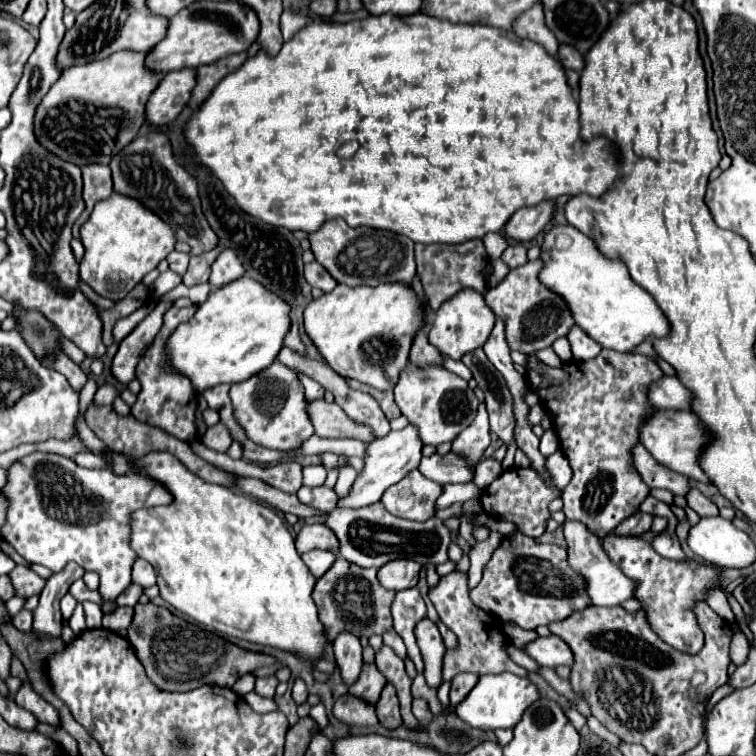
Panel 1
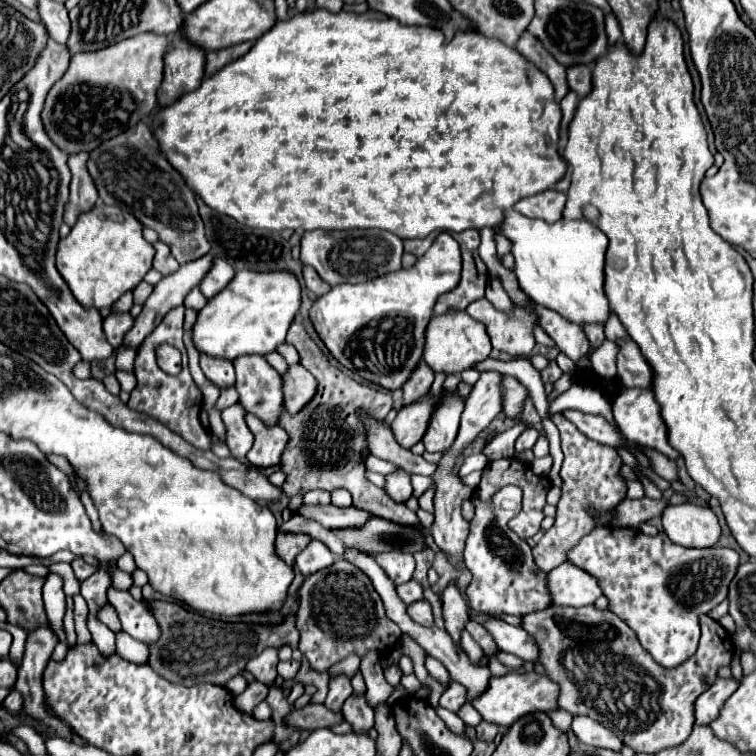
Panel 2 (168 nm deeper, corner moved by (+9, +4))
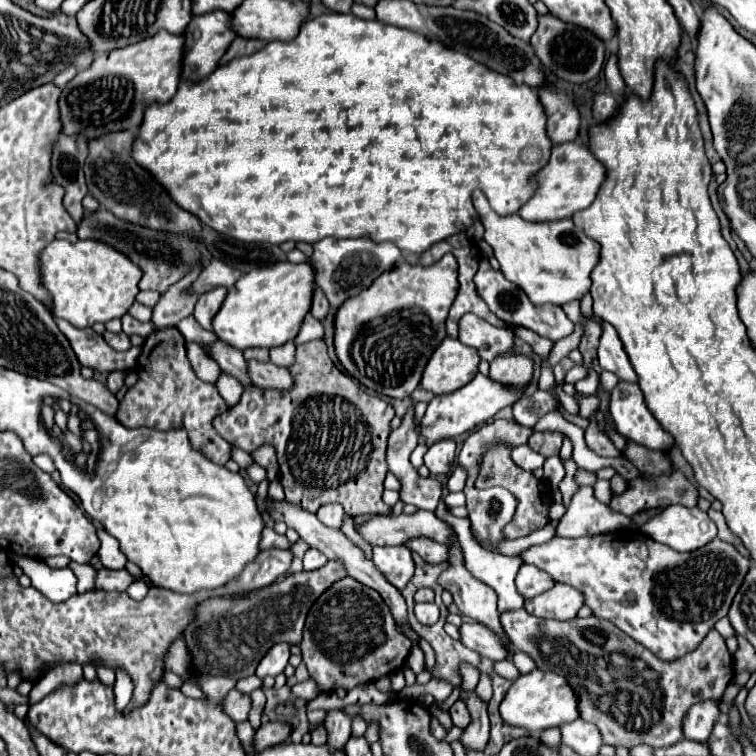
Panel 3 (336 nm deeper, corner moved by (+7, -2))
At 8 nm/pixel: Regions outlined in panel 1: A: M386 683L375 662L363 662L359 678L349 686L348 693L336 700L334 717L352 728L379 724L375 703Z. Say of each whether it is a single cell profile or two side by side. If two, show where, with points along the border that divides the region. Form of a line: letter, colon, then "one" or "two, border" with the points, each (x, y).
A: two, border (348, 693), (352, 693), (374, 704)

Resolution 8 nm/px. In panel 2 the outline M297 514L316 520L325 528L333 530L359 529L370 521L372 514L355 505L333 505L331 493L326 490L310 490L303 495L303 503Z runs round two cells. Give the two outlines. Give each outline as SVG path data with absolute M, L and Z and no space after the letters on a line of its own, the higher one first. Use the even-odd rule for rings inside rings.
M310 490L303 495L303 503L309 505L327 505L332 503L331 493L326 490Z
M302 503L297 514L316 520L325 528L333 530L359 529L370 521L372 514L355 505L339 507L333 503L327 505L309 505Z

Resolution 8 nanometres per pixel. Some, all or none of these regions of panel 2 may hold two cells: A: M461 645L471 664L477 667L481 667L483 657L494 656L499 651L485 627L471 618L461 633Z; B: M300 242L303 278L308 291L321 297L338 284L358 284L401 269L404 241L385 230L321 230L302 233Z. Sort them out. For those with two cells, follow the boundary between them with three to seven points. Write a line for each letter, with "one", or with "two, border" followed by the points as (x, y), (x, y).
A: two, border (465, 628), (476, 642), (485, 655)
B: two, border (304, 266), (310, 265), (331, 286)

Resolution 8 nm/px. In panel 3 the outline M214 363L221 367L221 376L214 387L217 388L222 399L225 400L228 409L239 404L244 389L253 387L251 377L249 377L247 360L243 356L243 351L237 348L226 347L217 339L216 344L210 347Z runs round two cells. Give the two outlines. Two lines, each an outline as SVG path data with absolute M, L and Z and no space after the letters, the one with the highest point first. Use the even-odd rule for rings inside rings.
M217 339L216 344L212 344L210 351L214 363L221 367L222 373L233 376L243 389L253 387L254 384L251 377L249 377L248 361L243 356L243 351L238 351L237 348L233 347L226 347L219 339Z
M221 373L219 380L214 384L214 387L217 388L222 399L225 400L228 409L233 408L234 405L239 404L241 401L241 395L243 395L244 389L233 376Z

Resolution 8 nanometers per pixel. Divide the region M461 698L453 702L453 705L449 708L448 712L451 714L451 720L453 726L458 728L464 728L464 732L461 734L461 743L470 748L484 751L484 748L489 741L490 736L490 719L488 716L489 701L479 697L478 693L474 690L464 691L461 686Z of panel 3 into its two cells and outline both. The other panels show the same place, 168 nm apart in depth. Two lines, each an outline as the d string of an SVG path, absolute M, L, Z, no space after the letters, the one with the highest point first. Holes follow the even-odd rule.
M461 686L460 694L470 712L469 724L460 736L461 743L470 749L484 751L490 736L489 701L480 698L475 689L464 691Z
M458 699L453 702L453 705L448 710L451 714L451 720L453 726L458 726L458 728L467 728L470 721L470 712L463 699Z

